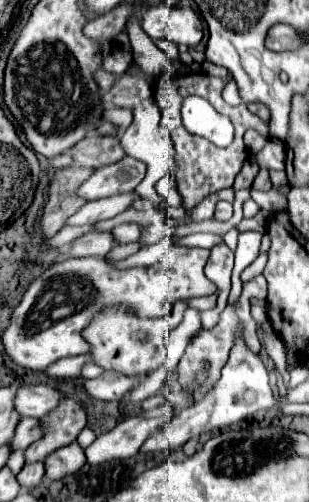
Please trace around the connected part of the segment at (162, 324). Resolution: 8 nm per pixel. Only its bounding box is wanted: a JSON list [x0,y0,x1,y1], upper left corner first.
[84,301,186,375]

